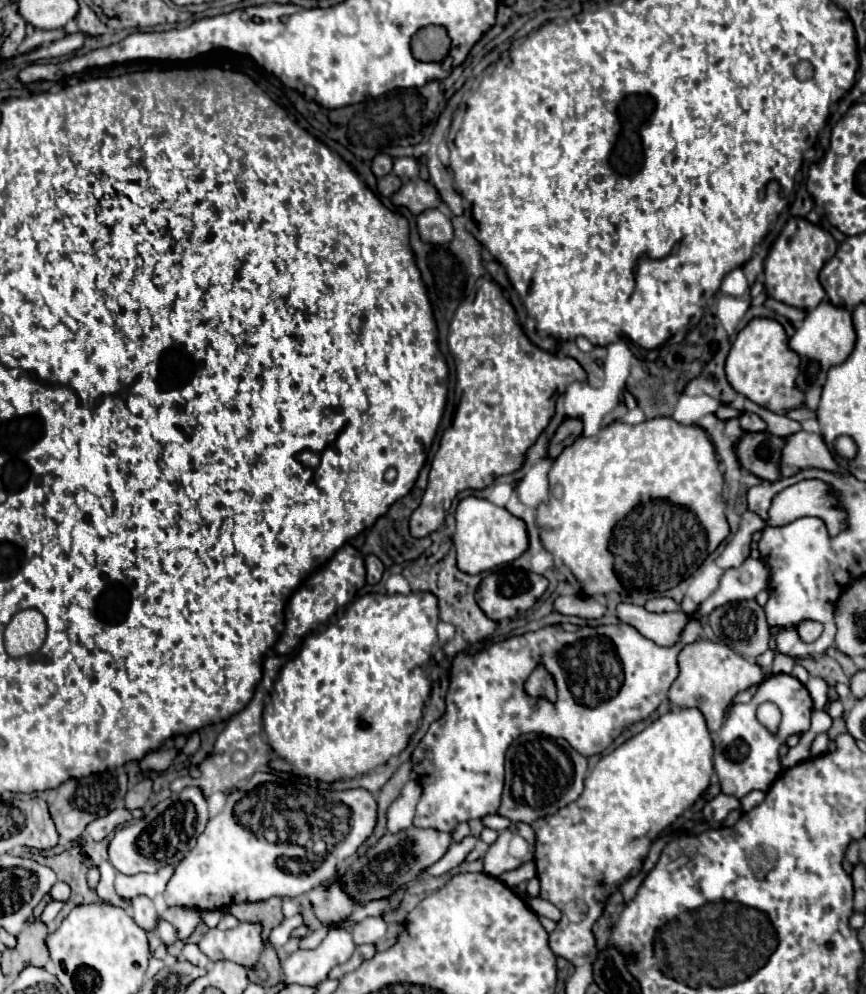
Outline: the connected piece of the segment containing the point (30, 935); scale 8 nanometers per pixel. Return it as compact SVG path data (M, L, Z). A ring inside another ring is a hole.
M30 922L18 936L16 948L6 948L2 952L2 972L6 976L20 974L26 966L46 966L48 948L46 948L48 928L44 922Z

